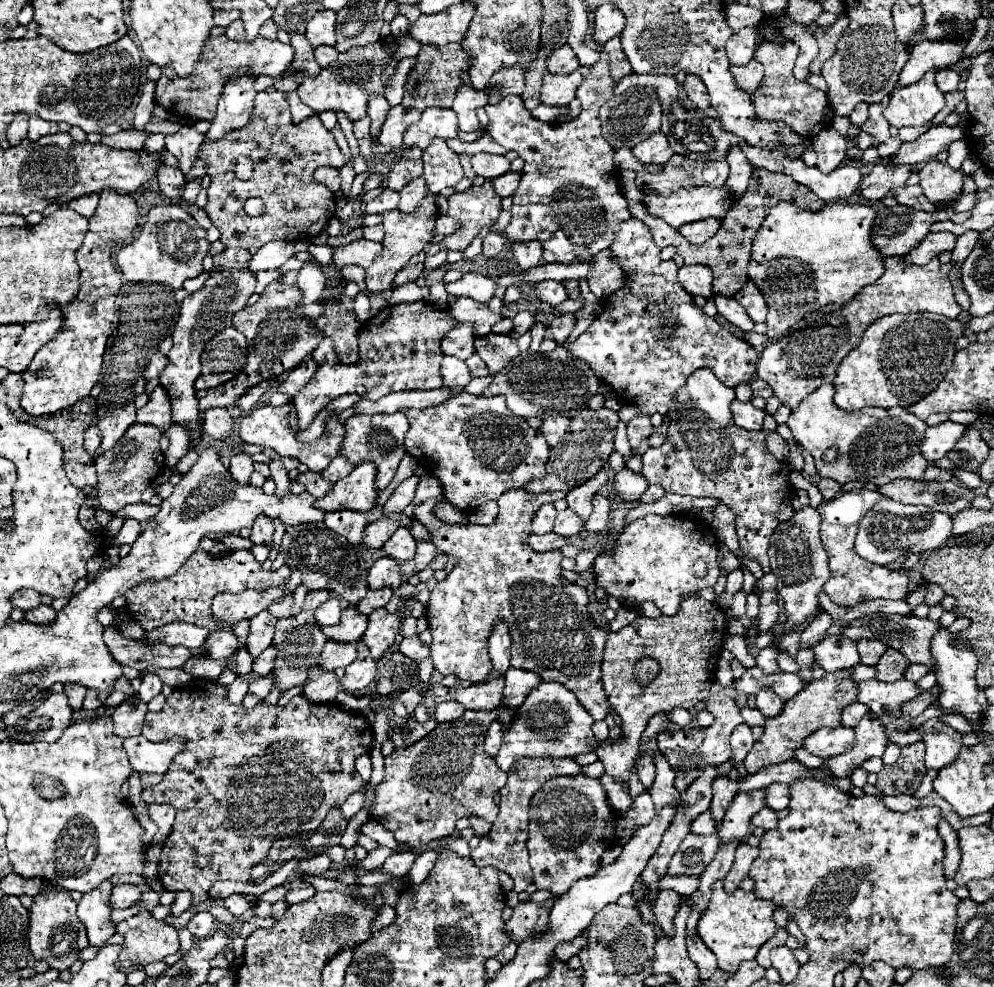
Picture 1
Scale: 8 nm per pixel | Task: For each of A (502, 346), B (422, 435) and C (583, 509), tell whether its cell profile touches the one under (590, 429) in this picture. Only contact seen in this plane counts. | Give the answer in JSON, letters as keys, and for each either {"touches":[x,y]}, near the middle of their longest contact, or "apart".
{"A":"apart","B":{"touches":[545,469]},"C":{"touches":[588,479]}}

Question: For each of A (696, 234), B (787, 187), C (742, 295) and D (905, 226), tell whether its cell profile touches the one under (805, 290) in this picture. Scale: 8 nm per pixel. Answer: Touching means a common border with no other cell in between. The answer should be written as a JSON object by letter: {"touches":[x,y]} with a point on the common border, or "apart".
{"A":"apart","B":{"touches":[765,217]},"C":{"touches":[762,296]},"D":{"touches":[870,234]}}

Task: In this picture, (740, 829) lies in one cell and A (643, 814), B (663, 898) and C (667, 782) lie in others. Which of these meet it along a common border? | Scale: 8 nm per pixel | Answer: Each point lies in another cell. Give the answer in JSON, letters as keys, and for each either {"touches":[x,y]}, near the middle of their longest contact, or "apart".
{"A":"apart","B":"apart","C":"apart"}

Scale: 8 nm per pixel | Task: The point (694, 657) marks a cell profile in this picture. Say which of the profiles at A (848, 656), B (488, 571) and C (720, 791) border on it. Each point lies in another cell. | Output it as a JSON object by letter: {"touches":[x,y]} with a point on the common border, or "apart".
{"A":"apart","B":{"touches":[600,676]},"C":"apart"}

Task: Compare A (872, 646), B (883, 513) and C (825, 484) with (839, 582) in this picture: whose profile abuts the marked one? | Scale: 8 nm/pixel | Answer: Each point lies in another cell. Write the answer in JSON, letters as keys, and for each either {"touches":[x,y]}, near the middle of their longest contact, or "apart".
{"A":"apart","B":{"touches":[855,538]},"C":{"touches":[833,497]}}

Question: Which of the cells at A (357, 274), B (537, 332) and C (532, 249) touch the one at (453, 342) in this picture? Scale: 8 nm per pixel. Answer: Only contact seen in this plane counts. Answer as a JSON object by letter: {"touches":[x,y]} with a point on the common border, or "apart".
{"A":"apart","B":"apart","C":"apart"}

